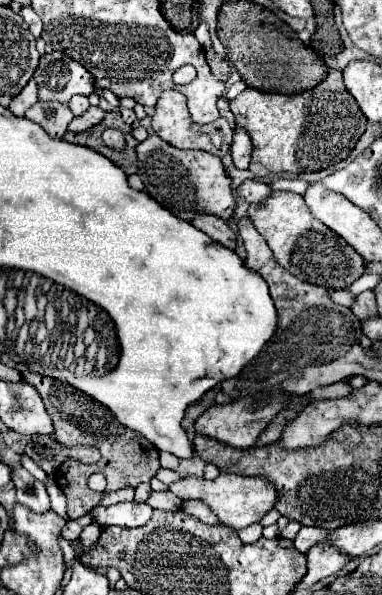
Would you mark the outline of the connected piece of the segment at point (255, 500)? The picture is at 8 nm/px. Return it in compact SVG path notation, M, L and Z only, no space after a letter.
M223 472L215 480L199 480L199 478L183 478L169 486L169 490L179 496L181 500L203 500L209 508L221 518L221 522L229 528L241 530L249 524L259 522L267 512L273 510L277 502L275 486L263 476L241 476L241 474L227 474Z

